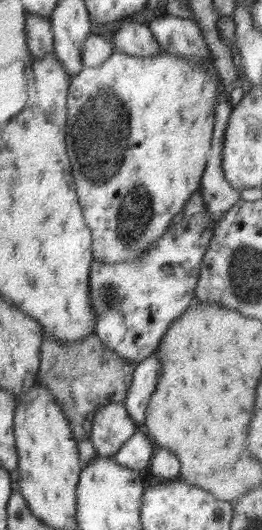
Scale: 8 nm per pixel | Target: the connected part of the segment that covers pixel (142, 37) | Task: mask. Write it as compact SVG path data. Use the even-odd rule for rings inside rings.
M143 17L121 20L121 26L113 35L112 44L119 52L139 57L157 56L163 52Z

